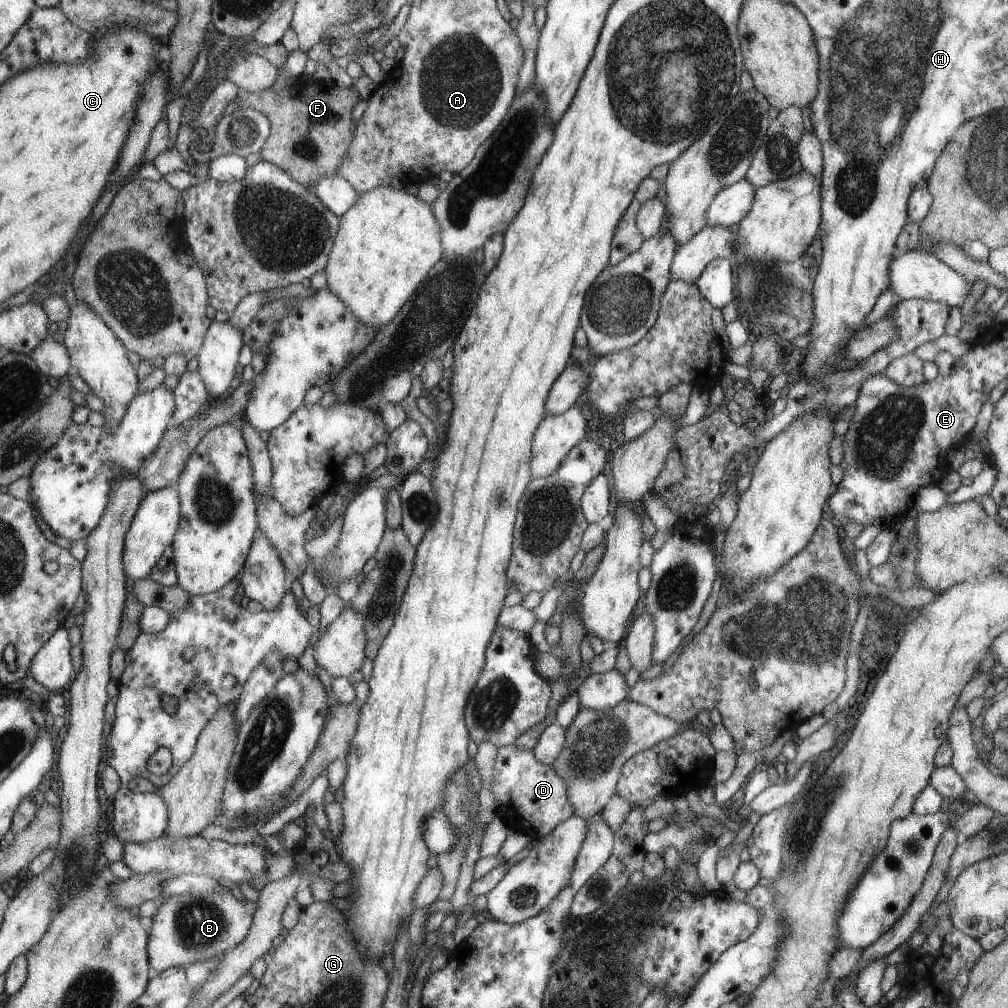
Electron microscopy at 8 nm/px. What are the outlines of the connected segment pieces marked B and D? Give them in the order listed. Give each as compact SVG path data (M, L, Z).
M208 890L199 894L181 893L158 901L155 915L150 919L147 954L149 959L150 978L165 969L178 966L187 966L193 963L222 956L226 950L237 946L248 933L252 916L256 910L256 895L246 896L242 901L231 895L230 891Z
M515 744L497 747L497 754L492 770L491 790L497 803L498 813L511 826L523 831L531 838L548 835L559 824L575 814L568 800L567 784L551 765L541 764L531 751L518 749Z

